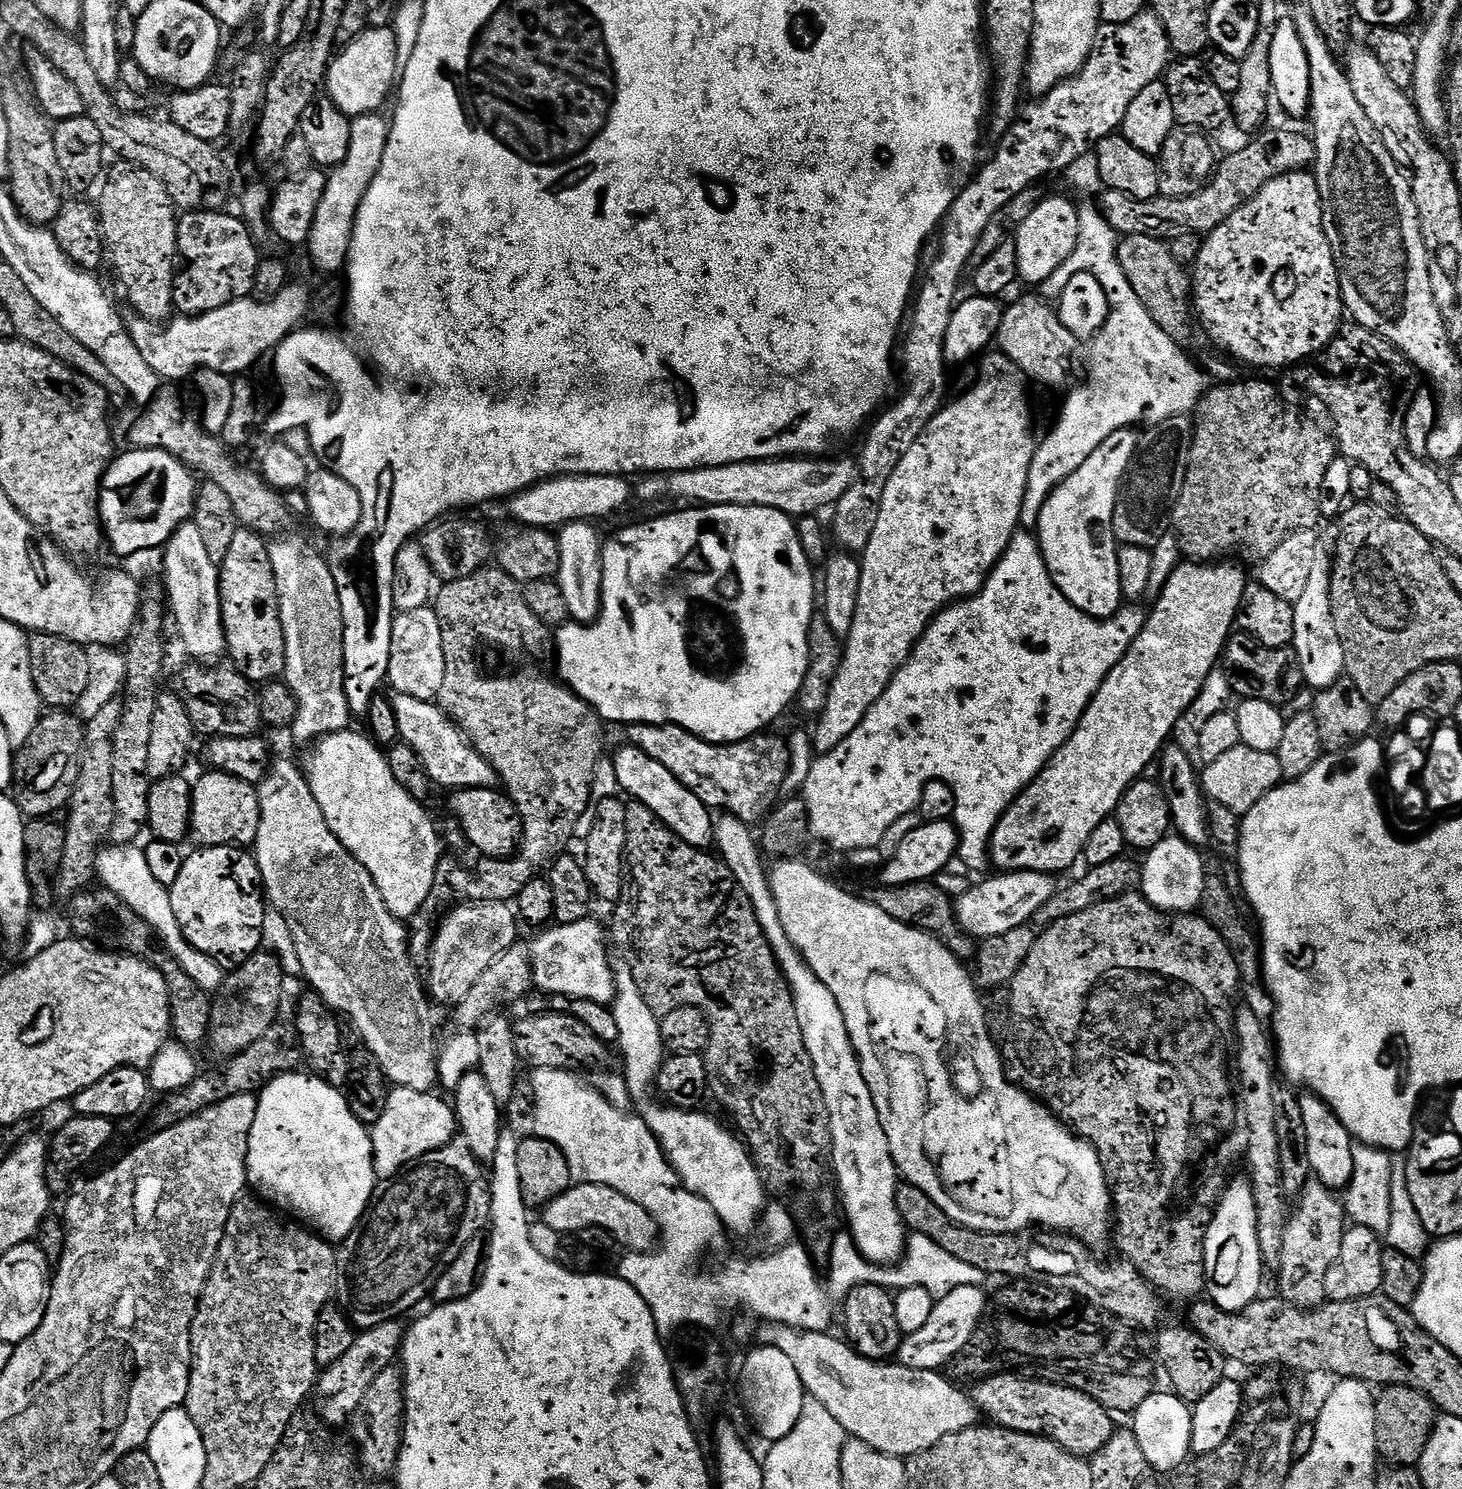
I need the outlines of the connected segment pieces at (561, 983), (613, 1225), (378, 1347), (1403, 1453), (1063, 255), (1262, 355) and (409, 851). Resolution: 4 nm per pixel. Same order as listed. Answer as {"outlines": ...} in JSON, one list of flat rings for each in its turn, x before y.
{"outlines":[[[589,918,573,924,556,924,541,931,536,941,531,941,532,983,544,992,553,992,556,996,573,996,576,1000,589,1000,592,1004,611,1005,616,999,616,973,613,961,608,961,609,941,606,928,595,918]],[[577,1183,544,1205,542,1220,561,1234,579,1234,590,1226,602,1226,602,1230,616,1239,617,1245,625,1244,625,1249,632,1252,647,1253,658,1240,658,1227,651,1214,610,1186]],[[403,1319,388,1320,377,1328,366,1328,357,1331,354,1346,342,1354,338,1362,327,1365,319,1373,314,1385,315,1395,320,1395,316,1400,316,1412,321,1416,323,1423,328,1426,336,1424,347,1425,352,1417,360,1411,362,1398,366,1398,366,1390,382,1374,382,1370,393,1367,402,1352,406,1324]],[[1410,1386,1381,1387,1376,1396,1376,1455,1392,1466,1419,1465,1426,1442,1434,1430,1438,1409,1426,1394]],[[1052,196,1049,198,1041,199,1040,205,1034,210,1034,214,1030,214,1030,218,1026,218,1022,222,1022,226,1016,229,1014,239,1016,241,1016,253,1018,254,1018,270,1020,271,1019,279,1025,280,1028,284,1039,286,1046,281,1046,278,1051,276,1058,268,1066,262,1073,253,1078,241,1078,220,1079,220,1079,207,1074,203,1071,204,1064,196]],[[1301,170,1282,174,1278,178,1274,178,1274,182,1266,182,1266,186,1262,186,1262,190,1258,190,1258,194,1247,200,1238,211,1230,214,1230,218,1226,218,1226,222,1222,222,1222,226,1207,233,1200,245,1200,252,1196,255,1196,263,1190,268,1190,295,1195,319,1198,324,1200,320,1205,334,1220,347,1217,349,1221,353,1227,354,1233,361,1239,362,1241,365,1244,363,1253,364,1256,368,1284,368,1287,364,1296,364,1299,360,1306,359,1307,356,1315,357,1323,352,1328,347,1328,343,1340,331,1342,327,1340,315,1343,317,1346,309,1344,300,1340,297,1340,283,1334,254,1330,250,1330,242,1324,233,1322,206,1315,175,1311,171]],[[352,731,334,732,315,745,316,753,306,767,306,779,338,842,342,842,342,846,346,846,346,850,354,854,354,858,358,858,366,870,370,870,370,878,374,878,386,902,386,910,390,910,390,914,399,920,408,922,426,902,434,886,434,874,442,859,440,836,436,833,435,822,424,809,425,805,415,800,394,778,394,770,390,770,388,757,381,745,363,731]]]}

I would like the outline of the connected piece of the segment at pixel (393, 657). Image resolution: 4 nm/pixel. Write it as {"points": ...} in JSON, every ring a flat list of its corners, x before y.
{"points":[[427,607,399,613,399,615,393,619,392,637,390,638,390,666,388,667,387,683,389,685,392,684,391,691,393,693,401,692,402,694,410,694,410,698,435,701,442,690,442,678,446,678,446,654,442,654,442,626,438,626,438,618,436,617,435,611,433,611,431,607]]}

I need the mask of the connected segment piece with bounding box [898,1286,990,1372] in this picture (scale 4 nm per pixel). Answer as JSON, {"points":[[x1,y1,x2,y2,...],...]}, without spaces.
{"points":[[958,1286,958,1290,950,1290,950,1294,939,1297,933,1306,933,1312,926,1321,926,1326,913,1333,905,1335,900,1342,898,1353,899,1363,908,1368,930,1370,931,1372,943,1369,970,1342,977,1326,986,1315,990,1303,989,1297,984,1297,985,1289,980,1286]]}

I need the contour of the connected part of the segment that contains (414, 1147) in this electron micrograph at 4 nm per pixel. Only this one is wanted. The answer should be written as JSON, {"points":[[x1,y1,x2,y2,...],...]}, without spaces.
{"points":[[393,1087,388,1093,382,1118,371,1125,374,1170,380,1180,396,1176,418,1158,446,1146,457,1135,458,1125,453,1105,439,1100,432,1092]]}

